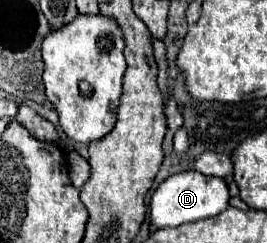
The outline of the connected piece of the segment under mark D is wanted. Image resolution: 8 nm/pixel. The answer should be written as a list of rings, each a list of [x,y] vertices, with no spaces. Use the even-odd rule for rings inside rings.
[[[183,171],[167,177],[151,197],[151,225],[155,227],[179,227],[183,223],[217,217],[229,207],[229,187],[221,177],[207,177],[199,171]]]

